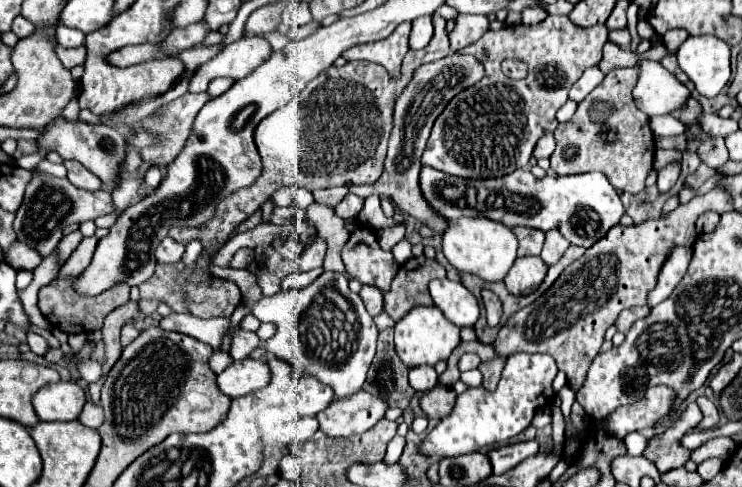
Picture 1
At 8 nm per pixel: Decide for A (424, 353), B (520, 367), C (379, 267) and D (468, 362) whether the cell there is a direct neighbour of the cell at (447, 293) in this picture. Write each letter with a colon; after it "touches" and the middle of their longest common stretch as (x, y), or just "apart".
A: touches (446, 317)
B: apart
C: apart
D: apart

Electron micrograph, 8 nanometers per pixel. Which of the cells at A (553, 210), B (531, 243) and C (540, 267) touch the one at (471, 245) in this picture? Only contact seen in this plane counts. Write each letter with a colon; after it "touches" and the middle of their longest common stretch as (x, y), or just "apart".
A: touches (484, 217)
B: touches (516, 241)
C: touches (510, 268)

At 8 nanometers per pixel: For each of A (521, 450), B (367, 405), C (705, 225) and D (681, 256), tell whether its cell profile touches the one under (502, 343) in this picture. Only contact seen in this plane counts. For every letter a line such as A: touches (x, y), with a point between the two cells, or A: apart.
A: apart
B: apart
C: touches (700, 216)
D: touches (661, 267)

